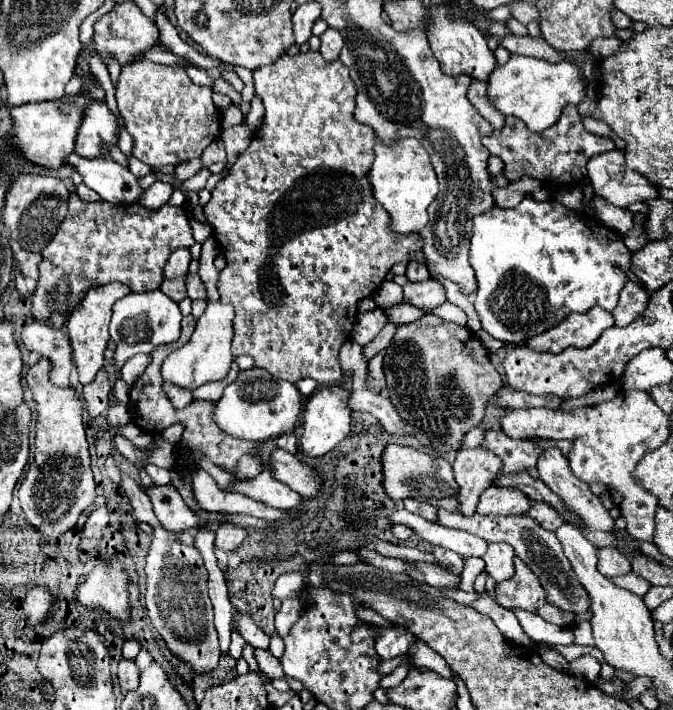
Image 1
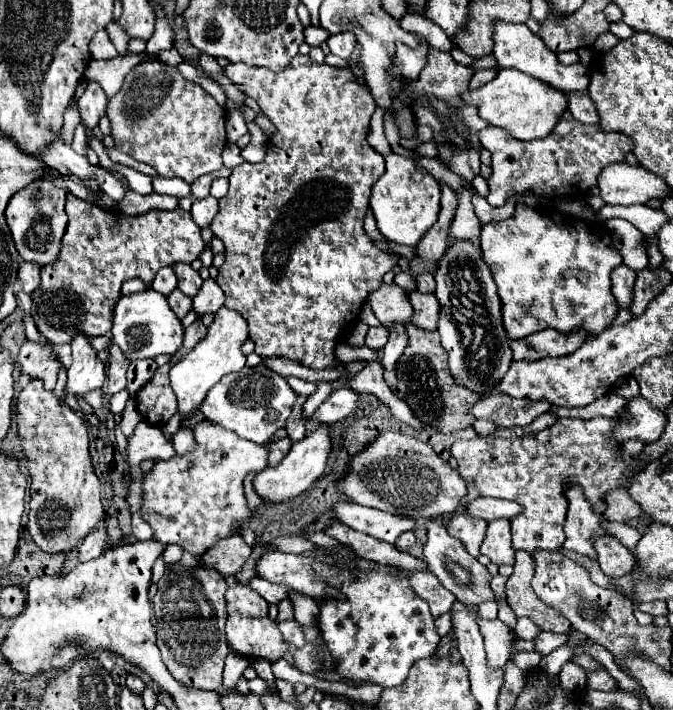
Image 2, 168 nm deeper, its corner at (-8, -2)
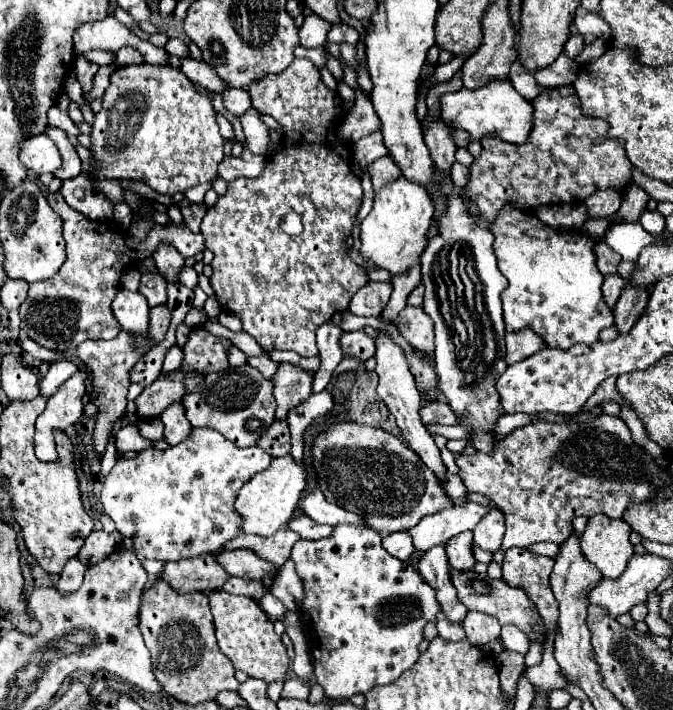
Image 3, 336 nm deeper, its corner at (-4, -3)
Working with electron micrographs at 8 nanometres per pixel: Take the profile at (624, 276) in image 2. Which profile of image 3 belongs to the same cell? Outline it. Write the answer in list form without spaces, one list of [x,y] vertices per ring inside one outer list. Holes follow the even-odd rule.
[[[597,242],[593,252],[597,254],[597,262],[595,264],[597,264],[601,274],[617,274],[617,264],[619,264],[621,256],[615,250],[611,250],[605,242]]]

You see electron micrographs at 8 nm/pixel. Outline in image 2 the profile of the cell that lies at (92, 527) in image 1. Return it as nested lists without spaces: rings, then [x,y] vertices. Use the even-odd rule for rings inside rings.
[[[95,529],[93,533],[89,533],[85,537],[85,541],[79,545],[79,559],[89,561],[89,559],[97,557],[99,553],[103,553],[107,539],[109,539],[109,535],[105,529]]]

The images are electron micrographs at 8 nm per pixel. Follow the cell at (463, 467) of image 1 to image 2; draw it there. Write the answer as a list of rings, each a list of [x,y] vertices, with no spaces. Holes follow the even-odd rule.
[[[473,481],[467,483],[467,495],[461,499],[461,505],[453,511],[453,515],[447,521],[447,531],[457,537],[459,541],[463,541],[465,549],[473,555],[479,557],[479,547],[481,541],[485,539],[485,529],[487,529],[487,521],[485,519],[475,519],[469,517],[467,513],[467,505],[469,501],[473,501],[475,497],[481,497],[481,493],[477,493],[477,485],[473,485]]]

